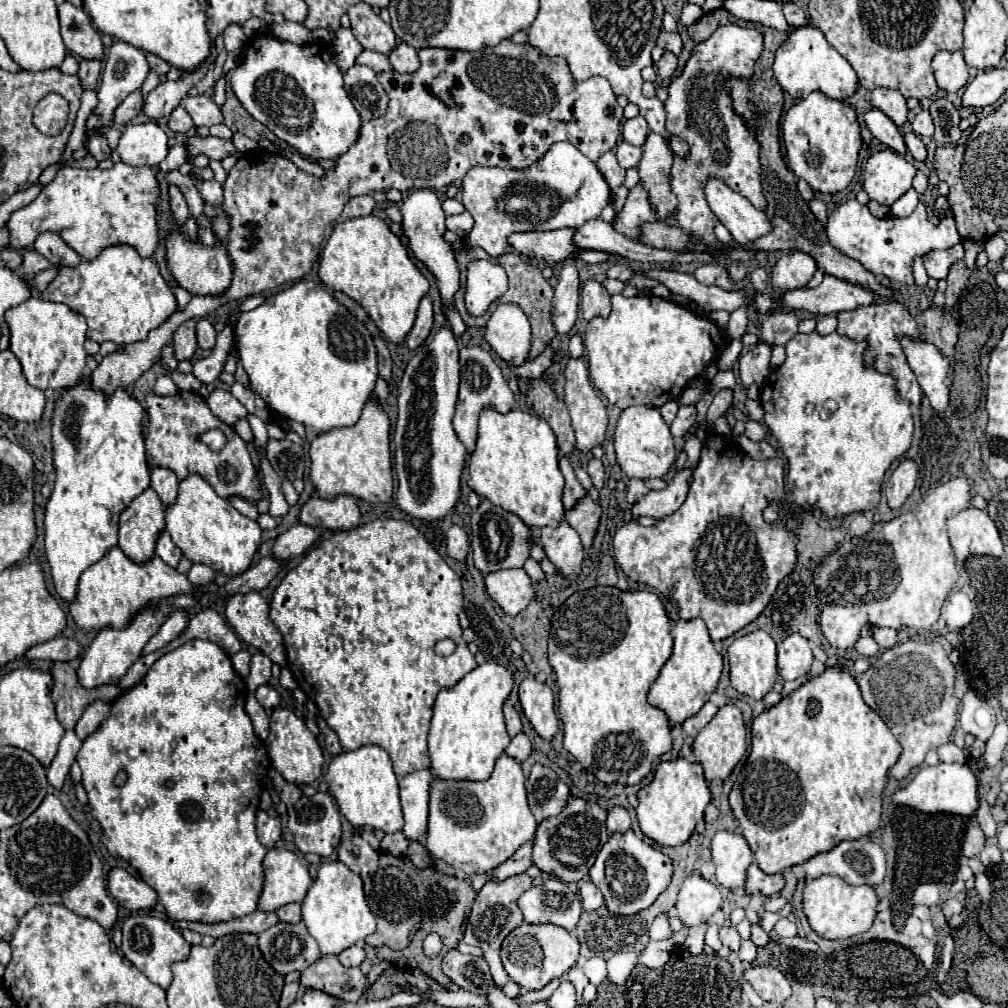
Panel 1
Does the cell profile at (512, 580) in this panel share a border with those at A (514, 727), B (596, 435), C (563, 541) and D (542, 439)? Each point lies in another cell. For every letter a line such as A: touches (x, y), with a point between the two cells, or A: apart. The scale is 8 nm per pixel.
A: apart
B: apart
C: apart
D: apart

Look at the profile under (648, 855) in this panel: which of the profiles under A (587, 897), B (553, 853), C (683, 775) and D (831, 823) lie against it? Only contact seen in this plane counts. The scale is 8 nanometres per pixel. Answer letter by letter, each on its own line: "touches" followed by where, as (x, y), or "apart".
A: touches (599, 891)
B: touches (598, 853)
C: touches (652, 843)
D: apart

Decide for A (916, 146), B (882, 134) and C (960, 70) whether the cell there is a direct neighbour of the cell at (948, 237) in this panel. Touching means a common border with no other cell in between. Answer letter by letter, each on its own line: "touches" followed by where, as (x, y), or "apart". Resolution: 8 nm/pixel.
A: apart
B: apart
C: apart

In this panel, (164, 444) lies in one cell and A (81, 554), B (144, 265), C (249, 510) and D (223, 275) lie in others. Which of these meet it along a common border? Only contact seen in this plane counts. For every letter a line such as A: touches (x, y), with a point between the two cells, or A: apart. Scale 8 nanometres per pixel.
A: touches (144, 437)
B: apart
C: touches (243, 499)
D: apart

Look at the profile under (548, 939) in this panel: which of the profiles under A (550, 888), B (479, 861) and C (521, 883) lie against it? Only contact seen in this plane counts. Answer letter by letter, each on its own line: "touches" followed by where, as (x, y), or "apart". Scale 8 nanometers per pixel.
A: touches (550, 923)
B: apart
C: touches (511, 931)

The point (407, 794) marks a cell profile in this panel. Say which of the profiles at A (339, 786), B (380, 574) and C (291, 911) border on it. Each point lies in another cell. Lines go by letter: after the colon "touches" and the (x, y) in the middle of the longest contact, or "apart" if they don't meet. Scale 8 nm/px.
A: touches (400, 804)
B: touches (413, 770)
C: apart

